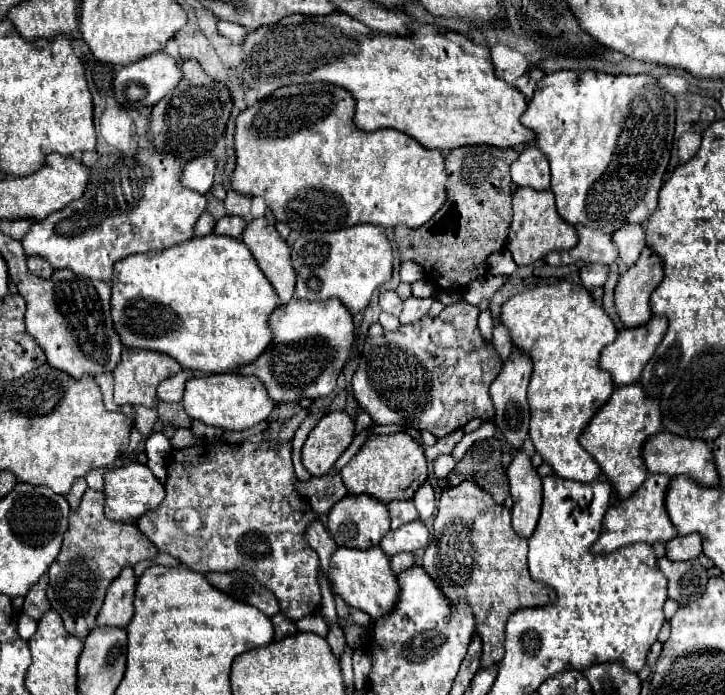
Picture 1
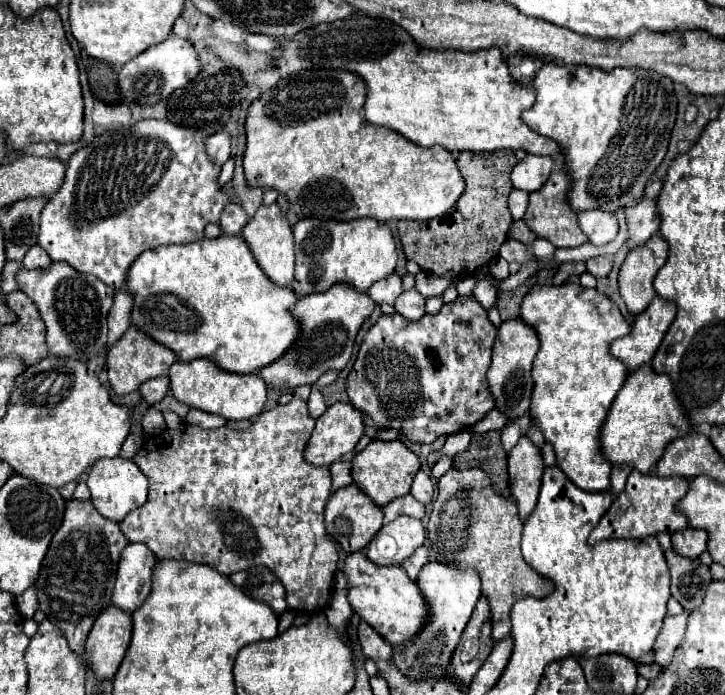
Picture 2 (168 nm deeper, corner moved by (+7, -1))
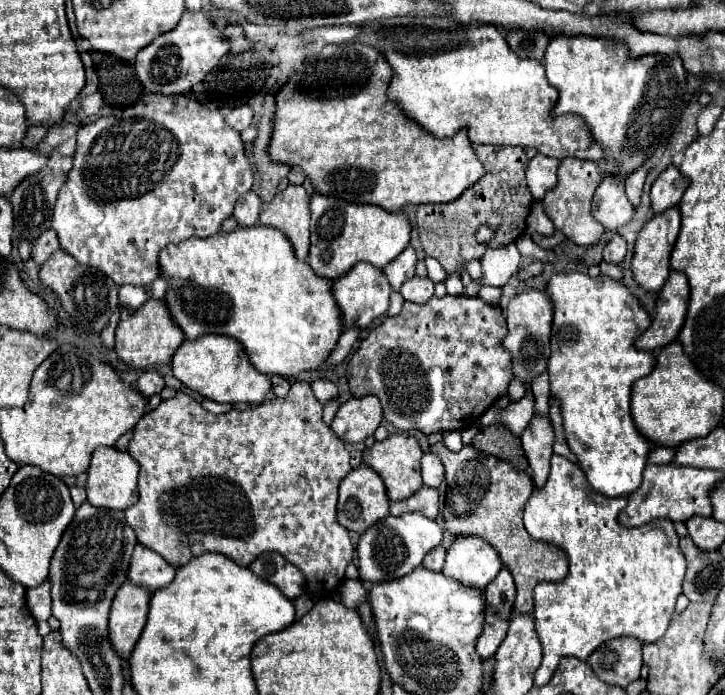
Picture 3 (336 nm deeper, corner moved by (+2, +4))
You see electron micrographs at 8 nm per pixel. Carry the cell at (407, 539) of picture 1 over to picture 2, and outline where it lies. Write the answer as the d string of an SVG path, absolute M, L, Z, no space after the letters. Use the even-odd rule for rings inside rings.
M396 517L392 523L382 525L374 539L364 549L364 555L376 565L402 565L426 541L422 521L412 517Z

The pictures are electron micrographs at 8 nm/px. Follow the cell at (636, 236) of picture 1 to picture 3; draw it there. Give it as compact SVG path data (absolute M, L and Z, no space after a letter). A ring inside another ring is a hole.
M669 166L651 186L651 210L653 214L661 214L675 204L679 204L683 192L687 188L687 178L679 174L675 166Z

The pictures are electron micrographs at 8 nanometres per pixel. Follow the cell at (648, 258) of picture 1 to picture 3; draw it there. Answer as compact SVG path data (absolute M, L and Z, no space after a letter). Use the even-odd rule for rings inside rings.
M669 208L667 212L663 214L657 214L653 216L645 226L643 230L639 232L637 236L637 242L635 242L635 252L633 252L633 260L631 260L631 272L633 272L633 280L639 288L647 290L647 292L659 292L661 286L665 284L665 280L669 278L669 256L671 256L671 250L675 246L675 240L679 236L679 222L681 222L681 216L679 216L679 208Z

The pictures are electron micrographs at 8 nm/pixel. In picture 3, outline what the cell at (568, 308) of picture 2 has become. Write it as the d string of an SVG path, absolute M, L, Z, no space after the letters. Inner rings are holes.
M583 272L555 274L549 280L545 292L553 304L551 356L547 362L547 374L551 384L551 396L561 408L567 444L577 456L579 466L595 492L603 496L631 494L641 486L641 472L645 468L651 442L647 442L647 438L643 438L633 426L633 418L629 412L629 394L631 384L637 378L647 376L655 364L655 356L651 352L637 350L633 346L633 340L649 328L651 318L621 282L611 280L605 274L597 278L591 278Z

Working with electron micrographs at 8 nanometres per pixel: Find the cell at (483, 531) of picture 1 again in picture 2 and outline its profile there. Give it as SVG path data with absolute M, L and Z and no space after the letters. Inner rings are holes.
M448 469L438 479L438 499L428 521L430 549L438 561L452 567L472 567L480 573L482 595L490 601L492 637L504 639L510 633L510 609L520 597L548 597L554 583L536 573L520 553L522 519L512 497L496 495L490 477L482 469Z

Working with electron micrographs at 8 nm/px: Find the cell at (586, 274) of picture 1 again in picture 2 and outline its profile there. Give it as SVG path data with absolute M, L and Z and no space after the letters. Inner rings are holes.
M594 257L586 261L588 265L588 273L592 273L594 277L606 277L612 269L612 259L610 257Z

